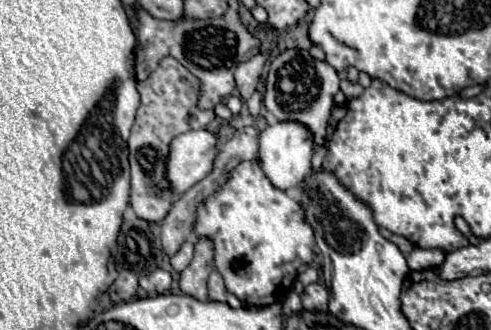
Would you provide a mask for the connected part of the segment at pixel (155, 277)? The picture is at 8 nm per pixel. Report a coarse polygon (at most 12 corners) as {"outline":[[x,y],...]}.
{"outline":[[156,269],[140,281],[150,295],[170,289],[168,271]]}

